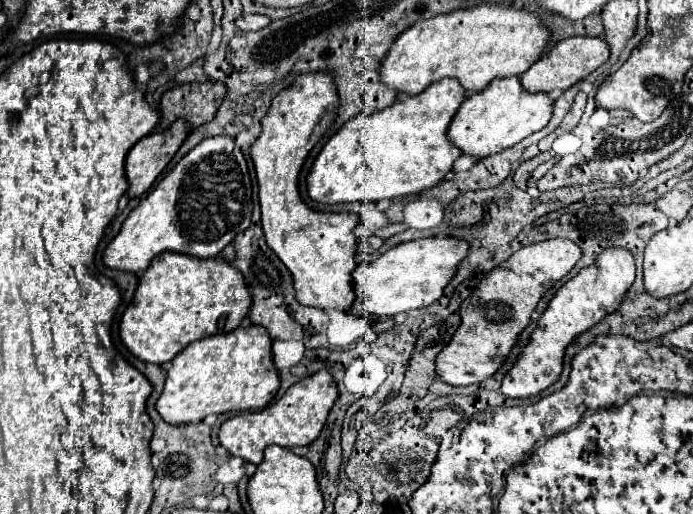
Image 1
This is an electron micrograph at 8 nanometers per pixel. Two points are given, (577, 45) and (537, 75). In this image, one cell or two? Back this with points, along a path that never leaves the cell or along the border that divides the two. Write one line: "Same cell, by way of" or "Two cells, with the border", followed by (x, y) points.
Same cell, by way of (541, 78)

